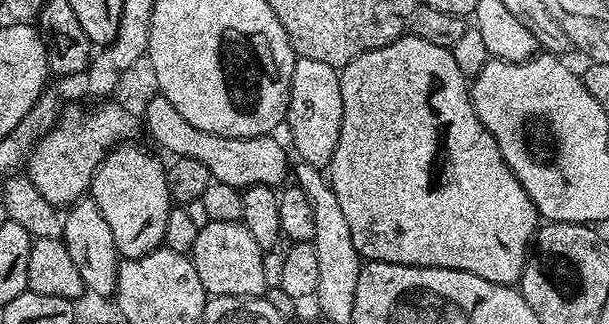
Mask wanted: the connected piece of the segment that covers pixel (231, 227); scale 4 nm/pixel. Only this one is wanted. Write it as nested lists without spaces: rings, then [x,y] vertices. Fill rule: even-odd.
[[[210,221],[198,229],[196,245],[192,245],[189,253],[207,296],[223,295],[253,299],[265,296],[268,291],[266,259],[262,255],[265,255],[263,247],[256,245],[252,233],[248,233],[241,221]]]

